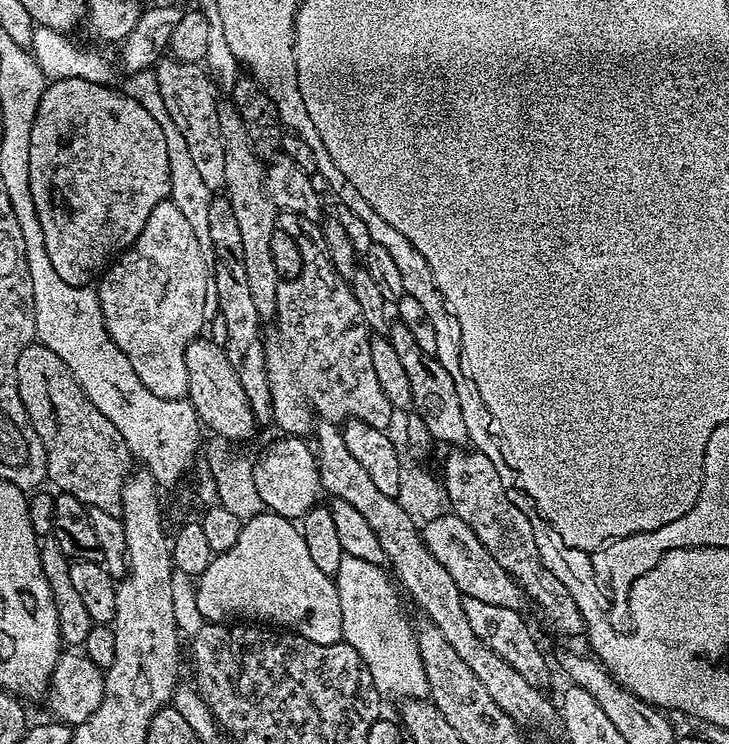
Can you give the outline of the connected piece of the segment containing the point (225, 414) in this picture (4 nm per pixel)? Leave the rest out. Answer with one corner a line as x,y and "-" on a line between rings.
197,338
186,346
186,378
188,390
186,398
194,406
201,425
212,432
217,432
224,440
248,440
256,432
258,421
254,410
238,382
230,358
226,358
223,347
212,340

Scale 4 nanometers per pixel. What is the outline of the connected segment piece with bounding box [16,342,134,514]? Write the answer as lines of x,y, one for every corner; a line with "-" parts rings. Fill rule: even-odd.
33,342
25,346
18,354
16,373
22,406
26,406
26,414
46,450
48,480
88,507
119,513
122,490
128,473
133,471
134,457
126,446
126,438
118,434
118,426
90,402
66,362
44,344

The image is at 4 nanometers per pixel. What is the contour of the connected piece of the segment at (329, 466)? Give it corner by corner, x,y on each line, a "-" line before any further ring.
319,421
314,430
314,436
318,438
316,443
317,461
319,466
319,476
325,493
329,492
337,500
348,502
359,510
360,514
366,518
368,524
377,535
378,542
386,554
387,563
394,566
393,573
403,588
403,591
412,596
413,600
425,612
427,623
433,624
438,630
442,630
442,638
454,646
458,658
478,674
478,682
486,686
490,693
490,698
510,714
510,718
515,724
527,726
533,724
536,728
552,728
558,724
558,708
555,703
551,704
543,695
541,689
531,685
502,657
495,652
487,640
483,640
478,634
474,634
474,629
470,626
467,612
464,609
465,595
450,578
446,566
430,554
426,546
424,537
421,534
419,525
413,520
409,509
400,504
397,497
385,495
374,482
361,463
355,461
354,454
346,447
346,442
341,429
333,421

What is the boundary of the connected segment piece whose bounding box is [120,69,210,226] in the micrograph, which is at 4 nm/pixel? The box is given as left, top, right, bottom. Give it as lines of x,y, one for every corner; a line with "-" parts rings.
147,69
141,72
131,73
126,78
123,84
120,85
121,91
139,102
139,105
161,127
162,134
166,134
166,158
170,158
170,190
168,191
170,199
174,202
174,206
178,206
178,210
182,210
182,214
186,214
186,218
193,226
204,225
210,191
206,183
202,182
197,167
194,166
193,158
189,153
189,147
186,146
186,141
179,132
178,126
174,125
174,120
170,118
170,114
166,111
166,104
163,102
160,91
158,90
155,73

